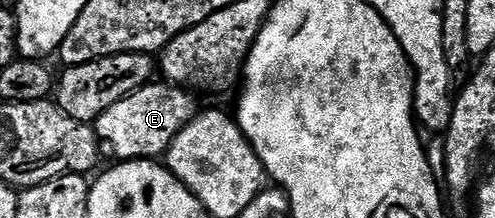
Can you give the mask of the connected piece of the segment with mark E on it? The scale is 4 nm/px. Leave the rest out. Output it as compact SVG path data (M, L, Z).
M150 81L123 97L123 101L115 101L107 113L97 118L95 130L102 156L110 155L113 161L156 160L164 156L174 137L196 117L199 104L186 88L174 87L165 81L157 82Z

